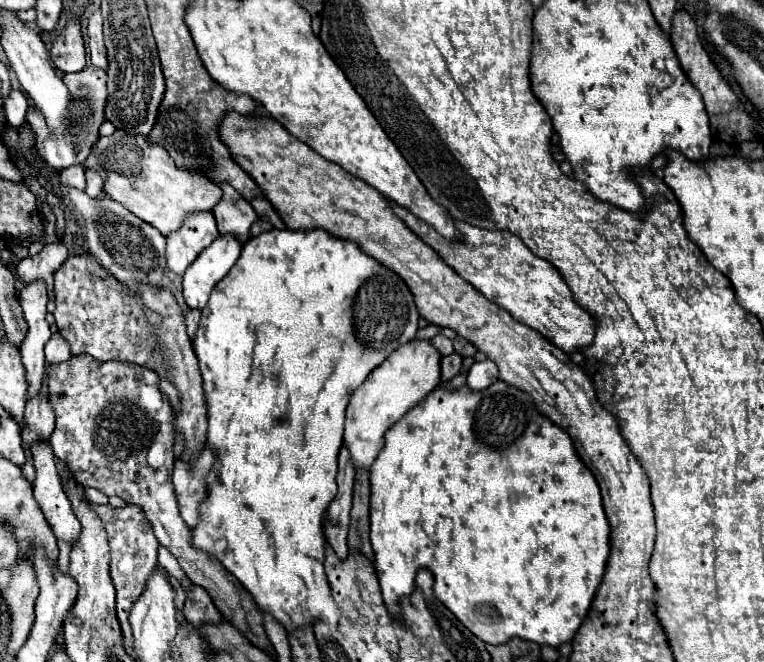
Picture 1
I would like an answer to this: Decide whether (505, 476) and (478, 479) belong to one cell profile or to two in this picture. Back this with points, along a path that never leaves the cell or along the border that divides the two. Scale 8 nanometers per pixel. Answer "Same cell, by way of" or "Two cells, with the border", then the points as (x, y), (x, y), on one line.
Same cell, by way of (492, 476)

